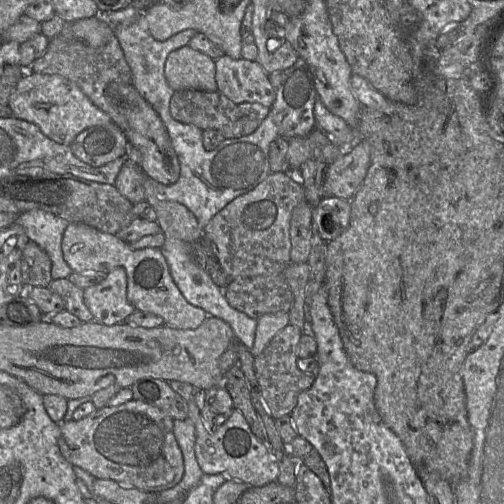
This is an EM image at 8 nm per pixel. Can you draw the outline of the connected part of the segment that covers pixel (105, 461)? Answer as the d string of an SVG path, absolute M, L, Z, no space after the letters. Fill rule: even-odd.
M139 400L106 406L81 420L60 424L58 446L63 457L96 479L113 480L123 487L160 493L177 485L184 474L181 449L174 435L174 419Z

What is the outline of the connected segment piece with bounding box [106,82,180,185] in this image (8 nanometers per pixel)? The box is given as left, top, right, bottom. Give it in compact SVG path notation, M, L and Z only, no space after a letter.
M111 82L106 93L117 105L127 122L126 138L129 152L126 157L138 164L144 174L165 185L175 183L180 174L178 157L172 147L167 130L154 108L135 89L132 84Z

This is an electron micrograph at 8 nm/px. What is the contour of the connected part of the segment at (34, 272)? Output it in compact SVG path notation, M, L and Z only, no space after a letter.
M29 241L22 252L21 280L25 287L49 287L51 260L47 253L34 242Z

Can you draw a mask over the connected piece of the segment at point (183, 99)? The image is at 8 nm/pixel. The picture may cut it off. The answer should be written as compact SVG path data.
M195 89L174 91L170 99L170 113L175 120L195 125L201 130L218 130L225 139L249 135L258 128L261 122L243 114L237 104L219 91L210 92Z

